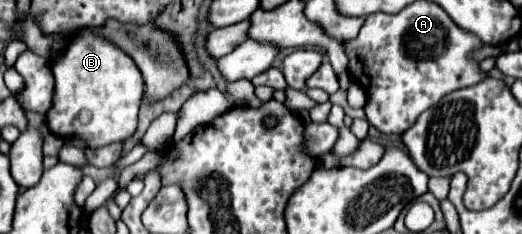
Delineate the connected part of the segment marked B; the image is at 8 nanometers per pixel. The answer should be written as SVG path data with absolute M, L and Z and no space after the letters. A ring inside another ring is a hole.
M81 31L73 43L51 65L55 77L53 107L47 111L47 127L63 139L79 137L87 149L99 149L111 143L123 143L137 131L137 115L145 83L129 55L117 51L113 43ZM83 111L91 111L83 115Z

